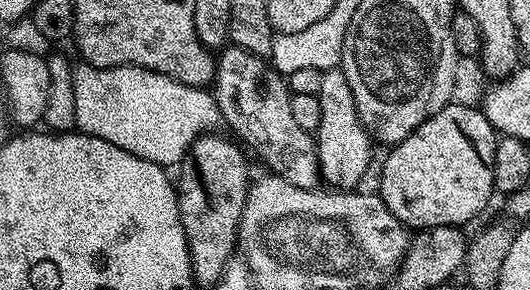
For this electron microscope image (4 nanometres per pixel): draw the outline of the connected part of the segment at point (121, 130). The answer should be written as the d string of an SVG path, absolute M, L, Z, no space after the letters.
M78 64L73 67L73 88L76 130L82 135L103 137L103 141L111 141L111 145L119 145L119 149L127 149L143 161L173 169L200 135L216 132L222 126L216 106L211 105L202 88L188 87L146 67Z

